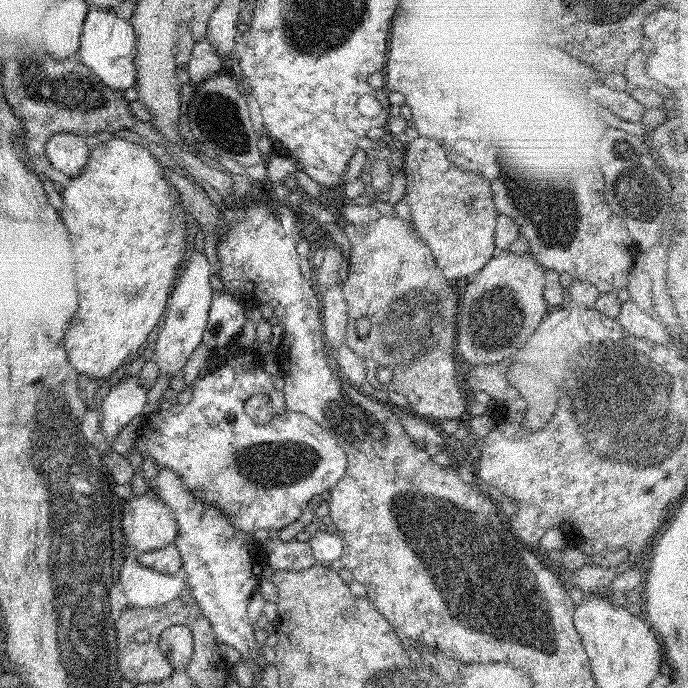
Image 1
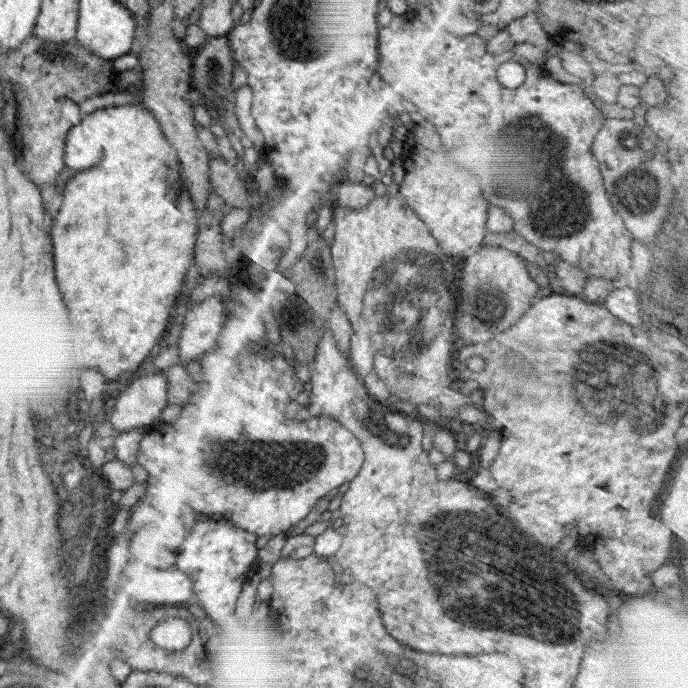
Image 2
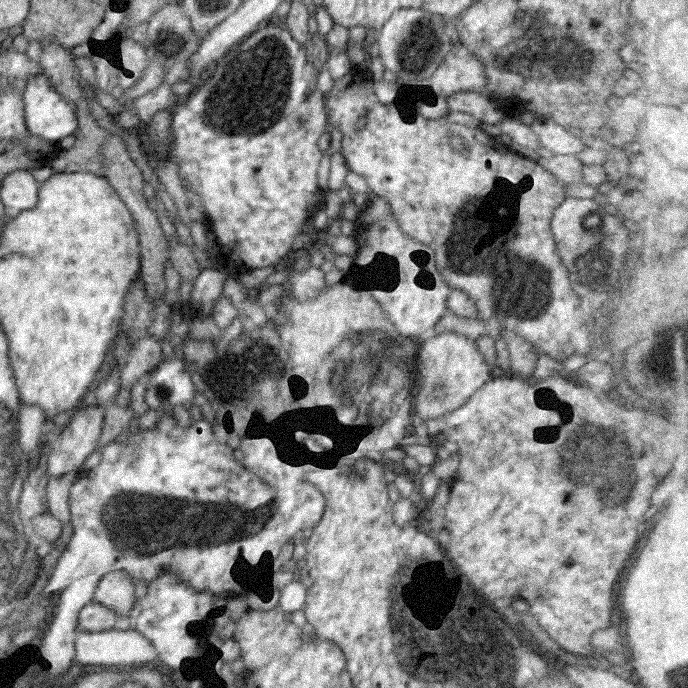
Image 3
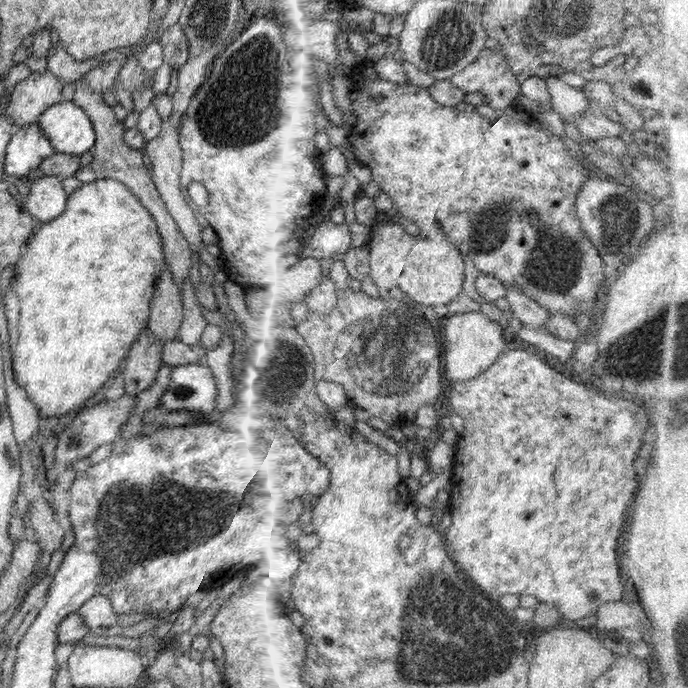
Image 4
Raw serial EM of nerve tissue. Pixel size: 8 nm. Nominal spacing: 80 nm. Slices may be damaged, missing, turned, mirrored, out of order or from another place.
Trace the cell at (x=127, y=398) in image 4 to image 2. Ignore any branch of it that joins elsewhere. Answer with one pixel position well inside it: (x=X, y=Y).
(x=145, y=397)

